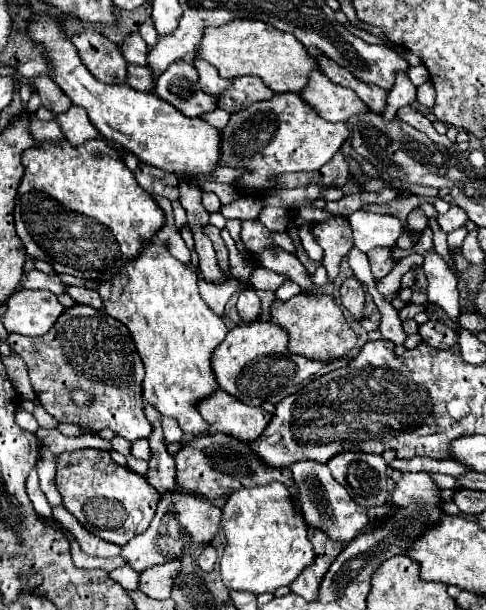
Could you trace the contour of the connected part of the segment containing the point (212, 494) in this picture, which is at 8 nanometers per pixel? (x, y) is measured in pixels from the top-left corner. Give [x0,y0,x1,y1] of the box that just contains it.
[176,435,294,499]

